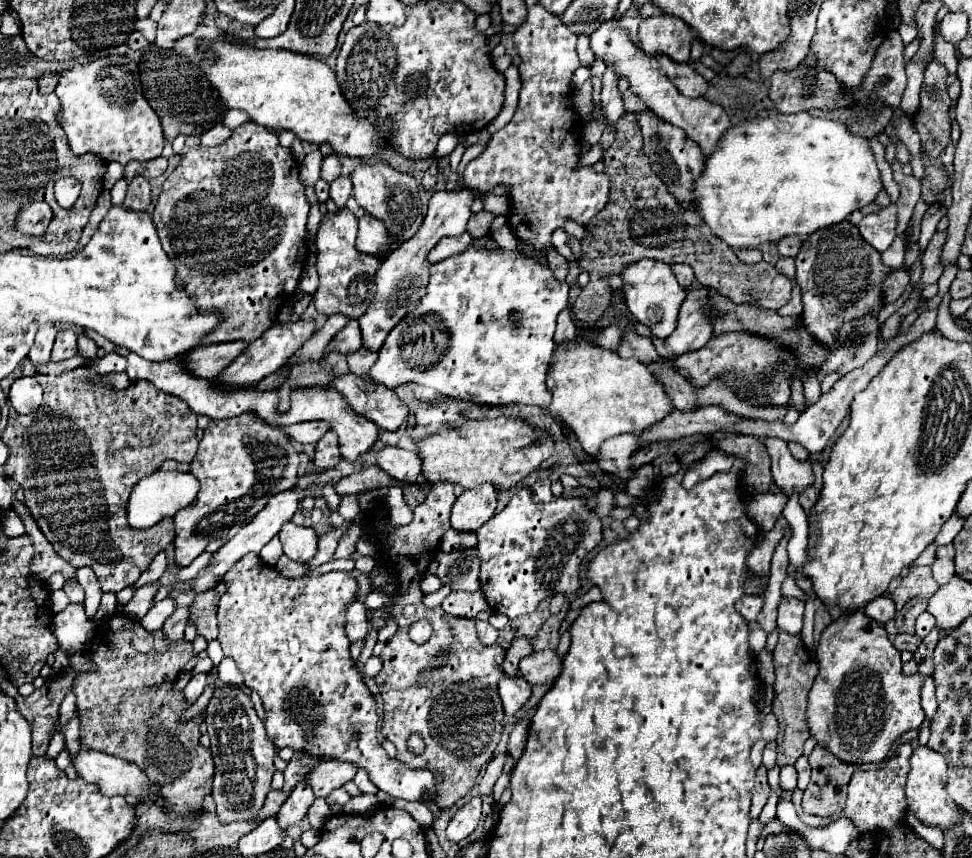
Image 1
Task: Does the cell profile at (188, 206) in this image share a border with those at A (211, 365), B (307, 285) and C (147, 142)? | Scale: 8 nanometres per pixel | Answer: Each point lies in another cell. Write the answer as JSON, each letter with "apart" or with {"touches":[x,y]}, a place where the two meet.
{"A":{"touches":[223,342]},"B":{"touches":[299,277]},"C":"apart"}

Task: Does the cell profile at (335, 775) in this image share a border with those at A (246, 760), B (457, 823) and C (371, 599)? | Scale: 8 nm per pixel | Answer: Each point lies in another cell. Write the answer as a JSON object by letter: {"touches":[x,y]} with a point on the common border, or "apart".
{"A":"apart","B":"apart","C":"apart"}

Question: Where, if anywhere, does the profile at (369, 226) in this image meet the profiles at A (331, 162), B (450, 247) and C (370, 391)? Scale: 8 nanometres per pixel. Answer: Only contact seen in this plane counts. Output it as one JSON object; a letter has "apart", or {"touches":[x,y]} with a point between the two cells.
{"A":"apart","B":"apart","C":"apart"}

